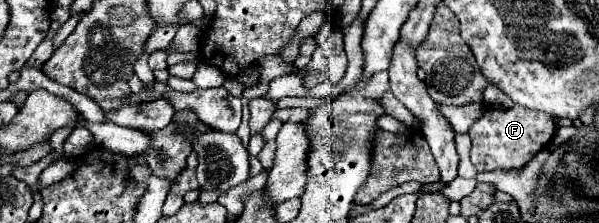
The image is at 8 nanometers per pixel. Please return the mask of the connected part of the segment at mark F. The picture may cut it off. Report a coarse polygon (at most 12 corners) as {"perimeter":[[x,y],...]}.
{"perimeter":[[486,108],[470,126],[478,172],[530,162],[554,136],[550,114]]}

